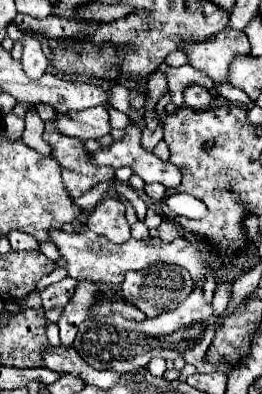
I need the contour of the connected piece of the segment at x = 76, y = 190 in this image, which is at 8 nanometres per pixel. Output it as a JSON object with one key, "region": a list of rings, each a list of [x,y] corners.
{"region":[[[36,107],[36,111],[46,123],[44,139],[52,145],[52,153],[62,167],[62,179],[70,195],[80,197],[100,181],[106,181],[106,183],[114,181],[112,167],[92,163],[92,155],[84,149],[78,137],[66,137],[54,127],[54,121],[58,119],[58,115],[52,107]]]}

